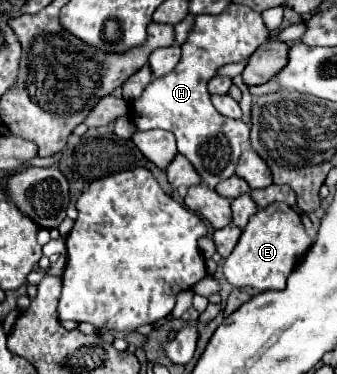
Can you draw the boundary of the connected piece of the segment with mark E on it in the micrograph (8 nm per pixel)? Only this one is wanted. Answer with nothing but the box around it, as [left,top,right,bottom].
[223,202,313,292]

